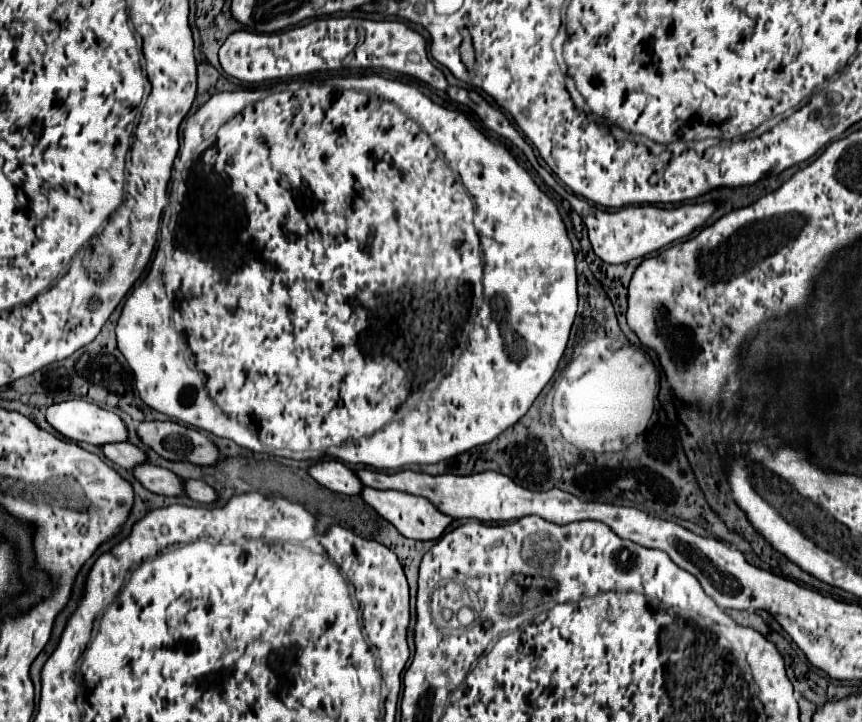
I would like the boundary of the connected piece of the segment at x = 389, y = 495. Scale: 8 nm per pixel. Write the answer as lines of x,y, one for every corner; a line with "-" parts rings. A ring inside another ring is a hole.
365,487
361,497
381,515
385,517
389,523
393,523
397,527
397,531
409,539
417,539
417,541
433,541
439,539
443,535
443,531
451,525
451,517
443,515
435,505
431,505
429,499
425,497
417,497
411,493
401,493
401,491
379,491
379,489
371,489

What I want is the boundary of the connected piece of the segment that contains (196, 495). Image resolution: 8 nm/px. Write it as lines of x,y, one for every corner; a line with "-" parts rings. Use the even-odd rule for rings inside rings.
189,479
185,481
185,491
189,495
189,499
193,501
199,501
199,503
215,503
219,499
219,493
209,487
205,481
195,481
195,479

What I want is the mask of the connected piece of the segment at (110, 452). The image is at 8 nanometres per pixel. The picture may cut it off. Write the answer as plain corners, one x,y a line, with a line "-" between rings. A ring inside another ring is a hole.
113,443
113,445
103,445
103,453
117,465
125,469
135,469
141,463
147,463
147,455
131,445
131,443

